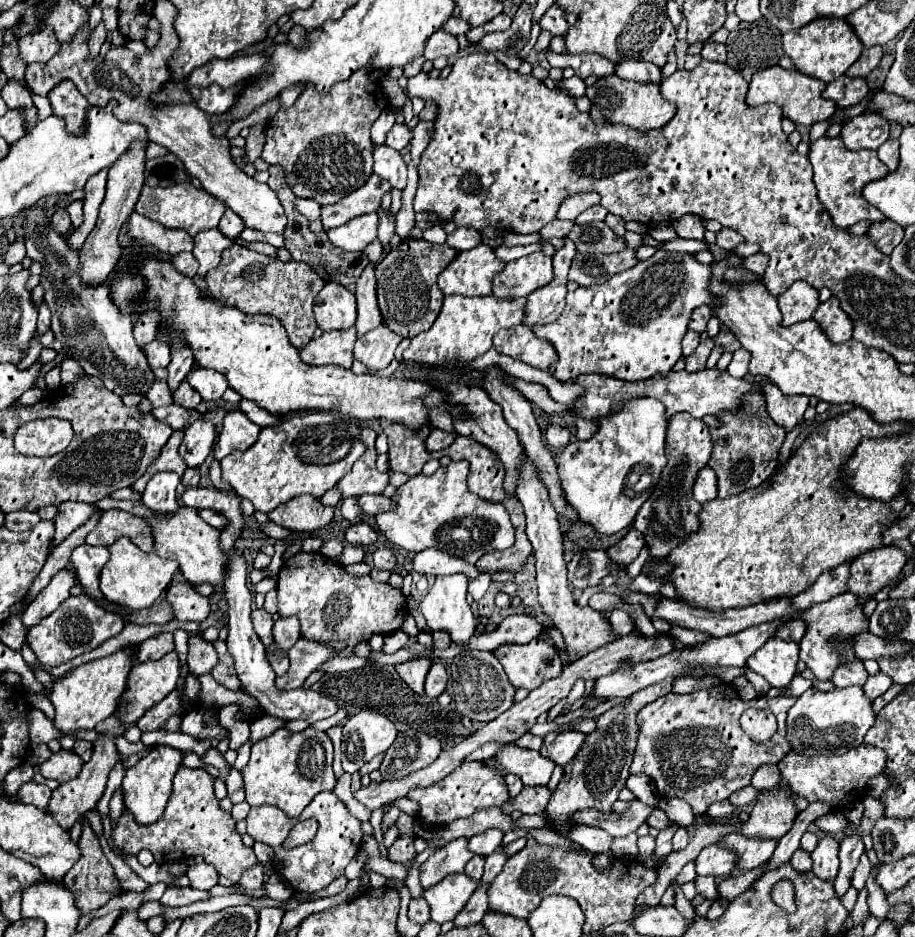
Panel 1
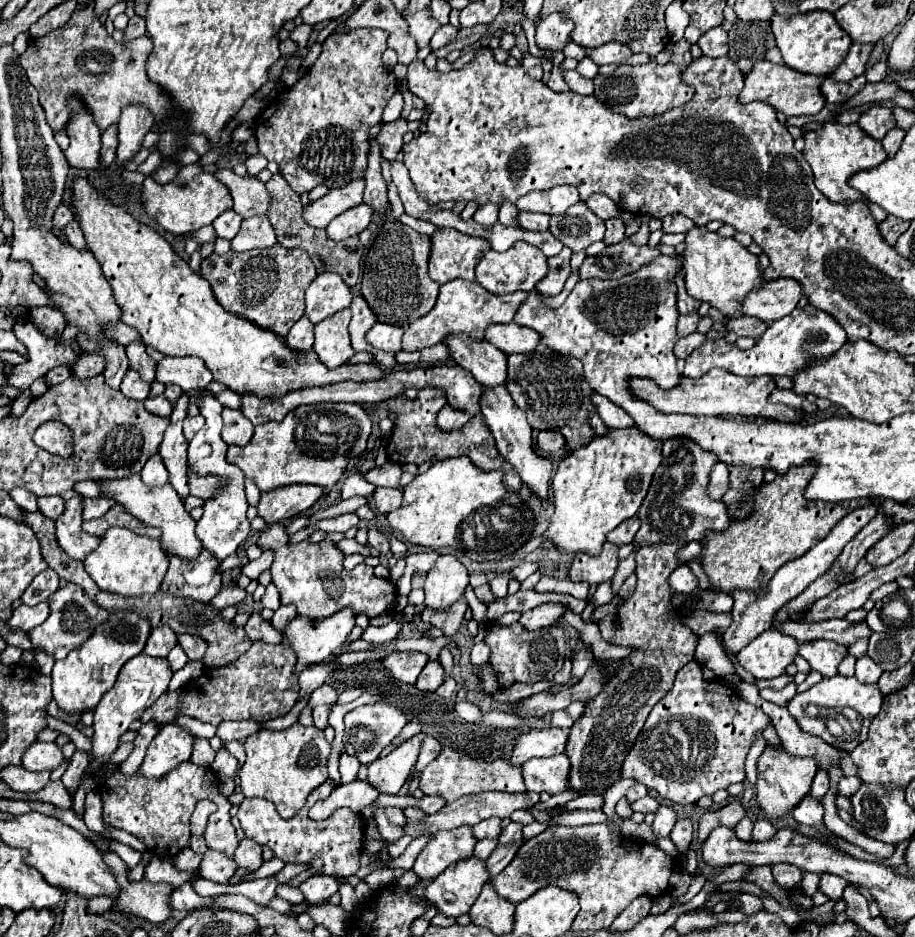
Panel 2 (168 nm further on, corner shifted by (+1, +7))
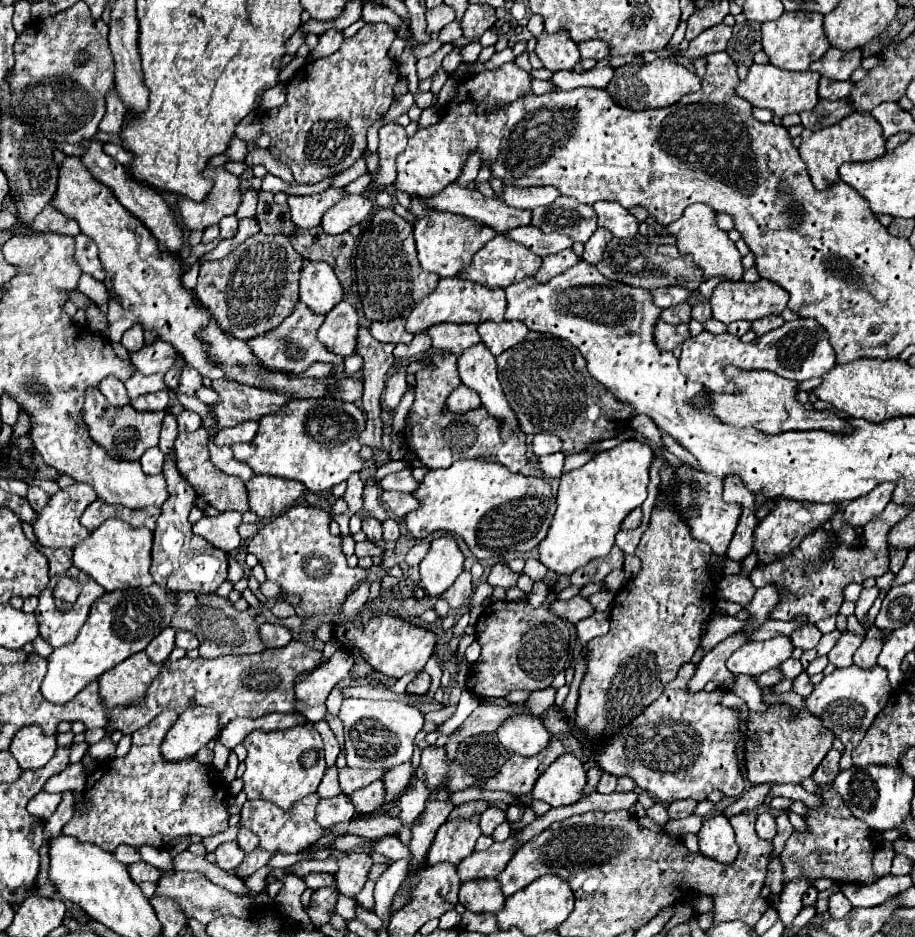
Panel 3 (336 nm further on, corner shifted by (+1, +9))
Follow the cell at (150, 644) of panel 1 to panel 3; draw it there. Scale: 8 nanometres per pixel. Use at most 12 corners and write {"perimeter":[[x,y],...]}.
{"perimeter":[[168,627],[146,647],[146,655],[164,663],[174,649],[174,629]]}

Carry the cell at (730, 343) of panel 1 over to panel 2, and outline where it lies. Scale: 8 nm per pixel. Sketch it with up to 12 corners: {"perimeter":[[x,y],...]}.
{"perimeter":[[756,317],[728,319],[726,331],[760,339],[766,323]]}

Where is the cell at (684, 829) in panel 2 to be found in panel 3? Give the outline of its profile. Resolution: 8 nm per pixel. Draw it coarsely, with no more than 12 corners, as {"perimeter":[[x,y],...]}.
{"perimeter":[[674,801],[668,805],[670,819],[682,819],[692,815],[698,803]]}

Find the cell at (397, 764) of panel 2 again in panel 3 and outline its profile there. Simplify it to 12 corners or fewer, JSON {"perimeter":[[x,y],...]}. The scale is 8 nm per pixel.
{"perimeter":[[380,769],[338,771],[340,787],[346,795],[382,779]]}

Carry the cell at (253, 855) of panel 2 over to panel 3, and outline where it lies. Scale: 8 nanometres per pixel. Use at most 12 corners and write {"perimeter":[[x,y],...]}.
{"perimeter":[[240,827],[236,841],[246,853],[258,847],[258,837]]}

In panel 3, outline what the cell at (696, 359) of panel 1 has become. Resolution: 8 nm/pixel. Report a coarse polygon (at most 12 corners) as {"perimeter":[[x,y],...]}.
{"perimeter":[[658,319],[654,339],[672,351],[688,335],[688,323],[668,325]]}

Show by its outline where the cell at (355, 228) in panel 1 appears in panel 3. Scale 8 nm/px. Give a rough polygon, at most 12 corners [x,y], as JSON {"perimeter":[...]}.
{"perimeter":[[346,195],[322,215],[322,229],[338,235],[372,211],[364,195]]}

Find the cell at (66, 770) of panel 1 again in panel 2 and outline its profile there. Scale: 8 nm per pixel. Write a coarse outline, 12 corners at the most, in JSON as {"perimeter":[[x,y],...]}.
{"perimeter":[[32,743],[22,757],[30,771],[54,771],[66,759],[56,743]]}

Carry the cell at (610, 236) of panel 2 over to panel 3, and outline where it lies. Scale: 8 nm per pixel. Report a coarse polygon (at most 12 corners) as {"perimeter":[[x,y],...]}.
{"perimeter":[[602,227],[586,241],[582,261],[598,265],[610,231]]}

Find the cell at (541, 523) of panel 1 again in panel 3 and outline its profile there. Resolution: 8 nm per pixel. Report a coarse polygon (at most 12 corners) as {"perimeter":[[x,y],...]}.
{"perimeter":[[484,343],[456,363],[462,383],[478,391],[488,413],[502,421],[504,439],[518,419],[496,377]]}

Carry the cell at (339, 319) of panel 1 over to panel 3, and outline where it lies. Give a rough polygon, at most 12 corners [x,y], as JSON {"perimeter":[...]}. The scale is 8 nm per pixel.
{"perimeter":[[308,261],[300,297],[326,315],[344,291],[328,263]]}

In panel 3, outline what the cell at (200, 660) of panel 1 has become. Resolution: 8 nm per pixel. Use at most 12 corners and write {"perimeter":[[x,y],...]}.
{"perimeter":[[176,631],[176,647],[196,649],[198,639],[190,631]]}

